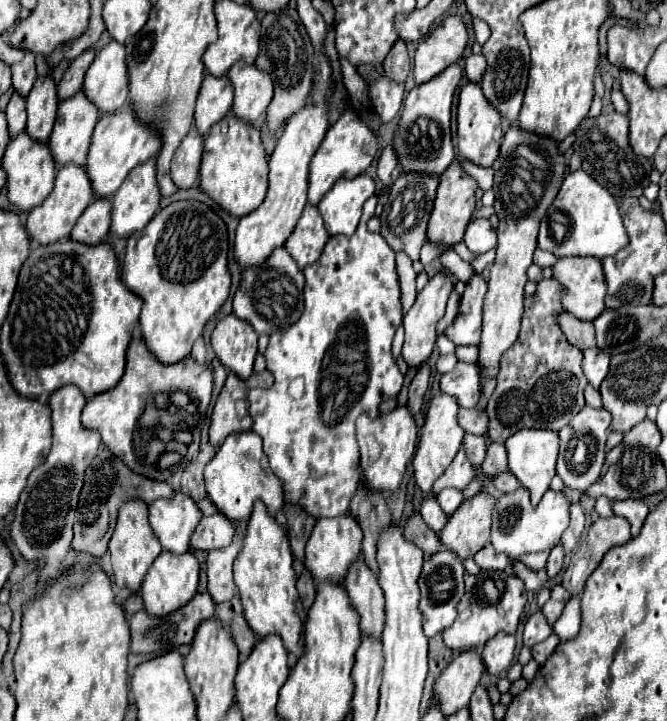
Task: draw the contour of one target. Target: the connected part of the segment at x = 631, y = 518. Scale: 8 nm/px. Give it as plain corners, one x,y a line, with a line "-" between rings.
642,498
636,500
626,500
626,502
612,502
612,510
616,516
626,518
632,524
632,536
638,536
646,516
648,516
648,506

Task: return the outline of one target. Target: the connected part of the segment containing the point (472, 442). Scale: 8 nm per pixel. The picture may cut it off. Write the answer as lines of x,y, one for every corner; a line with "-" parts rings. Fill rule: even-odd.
464,434
464,442
462,448
466,450
468,460
472,462
472,466
482,466
484,456
486,456
486,440
482,436
474,436
474,434

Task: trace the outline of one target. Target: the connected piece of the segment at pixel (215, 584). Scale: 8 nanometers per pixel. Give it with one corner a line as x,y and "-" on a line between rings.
232,542
228,548
212,550
208,554
208,592
216,604
230,602
236,594
236,584
232,576
234,560
238,558
242,544

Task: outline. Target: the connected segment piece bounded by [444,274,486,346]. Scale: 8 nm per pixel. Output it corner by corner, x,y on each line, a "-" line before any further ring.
474,274
460,298
460,308
454,322
444,330
444,336
454,344
478,346
482,332
482,300
486,294
486,280

